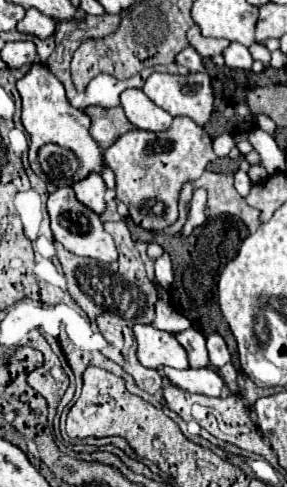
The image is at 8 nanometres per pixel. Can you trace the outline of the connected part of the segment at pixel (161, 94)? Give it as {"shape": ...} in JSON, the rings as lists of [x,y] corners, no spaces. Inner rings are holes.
{"shape":[[[154,72],[154,74],[150,74],[150,78],[146,80],[142,90],[154,104],[164,108],[168,114],[172,114],[172,116],[190,116],[200,126],[204,126],[208,122],[210,114],[212,114],[214,94],[212,94],[210,76],[206,72],[192,72],[188,76],[178,76],[178,74],[168,74],[168,72]]]}

